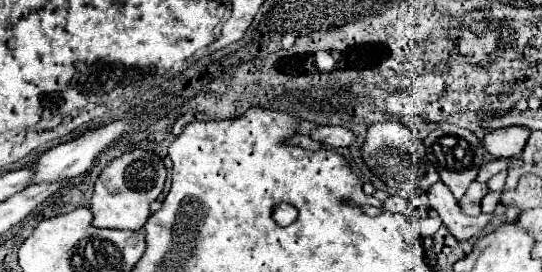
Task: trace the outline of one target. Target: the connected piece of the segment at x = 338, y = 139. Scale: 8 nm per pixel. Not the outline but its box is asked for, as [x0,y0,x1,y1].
[311,125,353,147]

